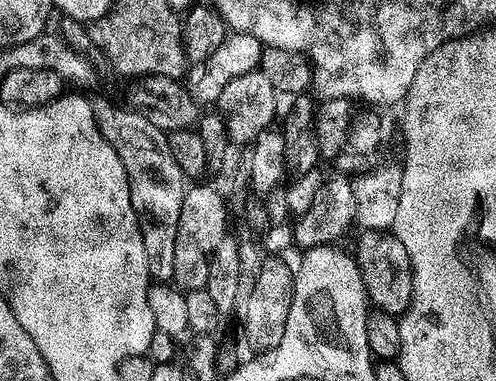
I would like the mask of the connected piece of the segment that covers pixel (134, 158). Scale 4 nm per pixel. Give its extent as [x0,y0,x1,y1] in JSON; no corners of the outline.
[71,70,186,281]

